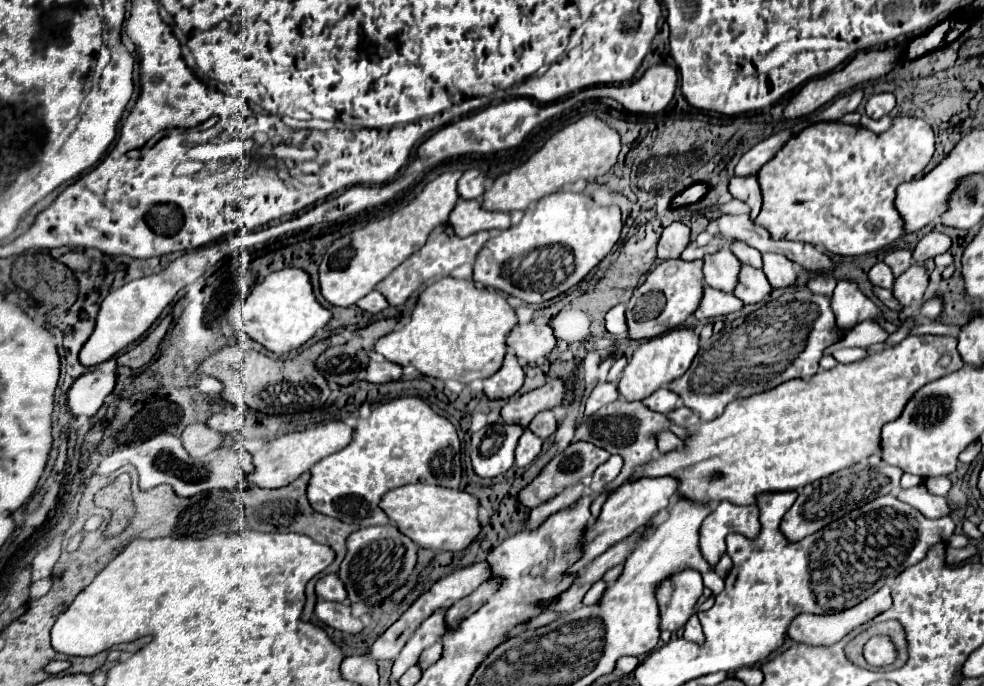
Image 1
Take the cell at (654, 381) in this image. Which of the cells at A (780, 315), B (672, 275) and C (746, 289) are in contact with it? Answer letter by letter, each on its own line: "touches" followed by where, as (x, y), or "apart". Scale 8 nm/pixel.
A: touches (685, 370)
B: touches (663, 332)
C: apart

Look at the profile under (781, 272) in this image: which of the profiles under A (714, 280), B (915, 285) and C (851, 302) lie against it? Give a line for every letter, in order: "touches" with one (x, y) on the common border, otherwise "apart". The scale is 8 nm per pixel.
A: apart
B: apart
C: apart

